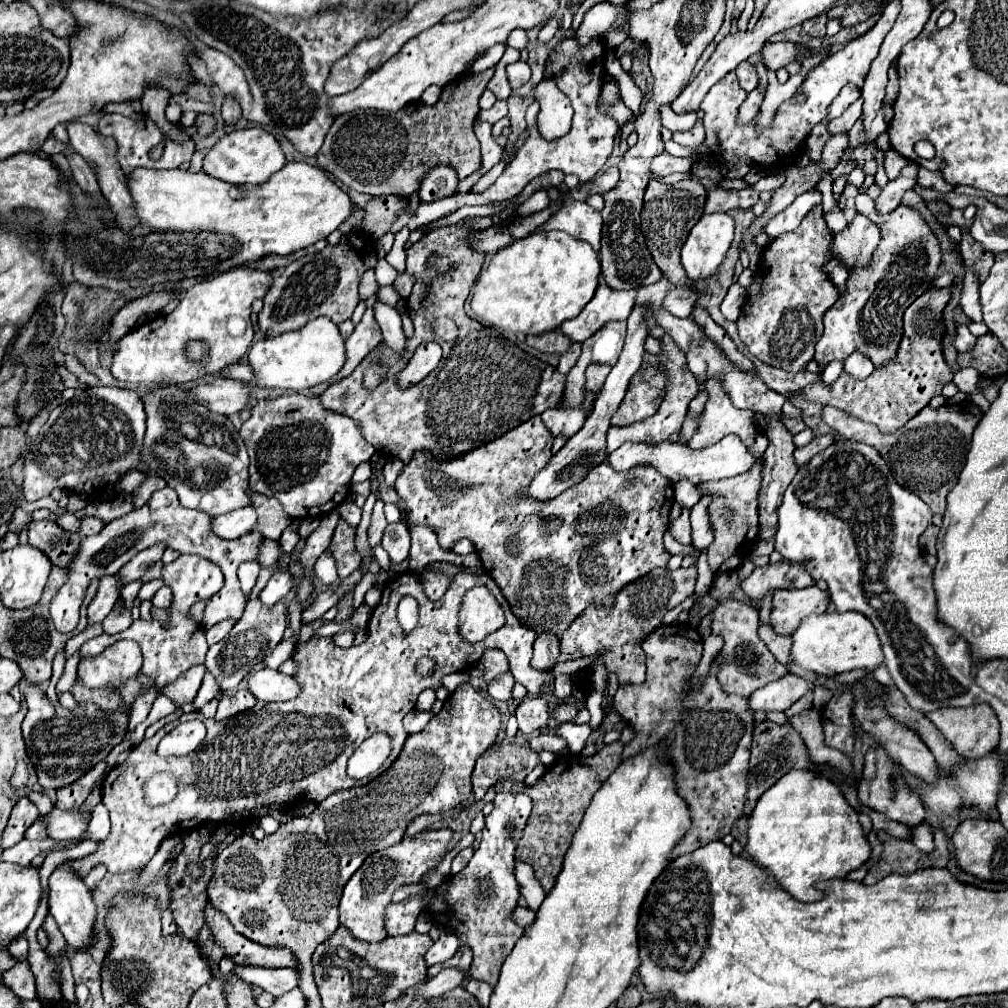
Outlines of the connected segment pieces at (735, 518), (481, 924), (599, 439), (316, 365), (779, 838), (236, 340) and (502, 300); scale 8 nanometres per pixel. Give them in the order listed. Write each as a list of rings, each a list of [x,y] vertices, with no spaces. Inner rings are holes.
[[[753,465],[745,475],[737,475],[733,479],[719,479],[719,481],[705,481],[699,483],[697,489],[701,491],[701,497],[709,497],[709,521],[715,533],[713,543],[707,547],[707,557],[709,557],[709,567],[715,575],[733,571],[743,563],[743,555],[747,553],[747,549],[751,545],[745,545],[749,541],[755,541],[757,531],[759,531],[759,511],[757,511],[757,491],[759,491],[759,483],[761,483],[761,465]],[[737,557],[739,559],[733,559]]]
[[[497,793],[495,807],[485,817],[481,845],[469,865],[461,873],[451,875],[439,889],[429,891],[429,895],[419,895],[407,903],[401,901],[387,907],[387,933],[407,935],[413,931],[419,913],[433,915],[435,921],[449,925],[459,935],[461,945],[467,943],[473,949],[471,977],[495,985],[505,957],[511,953],[515,941],[523,935],[523,929],[511,919],[511,911],[517,907],[519,899],[519,885],[513,877],[513,863],[515,849],[531,815],[531,807],[531,797],[525,793]]]
[[[641,303],[641,305],[635,305],[629,319],[627,319],[627,337],[625,337],[625,347],[621,351],[621,357],[617,361],[617,365],[613,367],[613,371],[609,373],[605,385],[603,385],[603,391],[599,393],[599,397],[595,399],[595,405],[593,405],[593,413],[587,417],[583,429],[573,435],[565,445],[563,449],[551,457],[549,465],[539,471],[539,475],[535,475],[527,495],[539,499],[539,501],[547,501],[547,499],[553,499],[557,497],[559,493],[567,491],[569,487],[573,487],[575,483],[581,483],[585,479],[585,475],[597,467],[599,463],[603,463],[607,459],[607,431],[611,427],[611,417],[615,415],[617,407],[621,405],[623,397],[625,397],[625,391],[629,387],[629,381],[631,377],[637,373],[637,369],[641,367],[643,363],[643,355],[645,355],[645,339],[649,335],[649,329],[647,329],[647,323],[645,323],[645,315],[647,315],[647,303]]]
[[[327,317],[311,319],[307,327],[297,331],[287,331],[273,339],[261,339],[249,351],[249,365],[255,369],[257,385],[271,389],[301,391],[319,383],[327,383],[329,379],[337,377],[345,361],[345,339],[339,333],[339,327]]]
[[[791,771],[791,775],[783,775],[783,779],[775,783],[775,787],[761,795],[749,819],[745,851],[751,859],[757,861],[757,865],[767,867],[769,875],[773,875],[779,885],[799,901],[823,899],[825,893],[819,891],[815,883],[833,877],[845,877],[849,871],[859,869],[871,857],[871,845],[857,821],[857,811],[845,801],[841,791],[829,777],[821,773],[811,775],[811,771]]]
[[[235,267],[227,273],[221,273],[213,279],[195,283],[181,299],[177,309],[169,315],[157,315],[155,319],[131,329],[125,337],[121,337],[115,345],[115,355],[111,363],[111,373],[119,381],[145,383],[149,387],[157,387],[163,381],[173,383],[189,383],[197,381],[205,375],[213,375],[227,365],[239,363],[247,353],[253,327],[251,327],[251,303],[255,299],[263,299],[273,283],[269,271],[251,269],[251,267]],[[191,339],[205,339],[209,343],[209,359],[203,365],[191,363],[183,355],[183,347]]]
[[[563,231],[533,233],[495,253],[489,267],[479,275],[471,309],[479,319],[499,329],[541,335],[581,313],[597,289],[599,275],[599,257],[589,243]]]

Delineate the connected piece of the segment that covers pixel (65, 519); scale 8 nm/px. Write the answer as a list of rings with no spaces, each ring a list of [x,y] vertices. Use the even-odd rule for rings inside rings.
[[[51,513],[51,519],[55,519],[55,521],[57,521],[63,529],[67,529],[67,531],[77,531],[77,527],[79,527],[77,517],[75,517],[73,513],[63,513],[63,515]]]

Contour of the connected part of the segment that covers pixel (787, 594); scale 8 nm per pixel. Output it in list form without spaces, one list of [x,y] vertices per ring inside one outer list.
[[[811,585],[807,589],[785,589],[773,593],[773,611],[771,611],[771,625],[775,633],[787,635],[799,627],[799,623],[813,615],[825,613],[829,607],[829,591]]]

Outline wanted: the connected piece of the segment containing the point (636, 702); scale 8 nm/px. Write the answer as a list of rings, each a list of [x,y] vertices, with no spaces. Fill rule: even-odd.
[[[673,623],[673,625],[663,625],[663,627],[655,629],[655,631],[647,637],[647,641],[643,641],[643,651],[645,651],[645,655],[647,655],[647,679],[645,679],[641,685],[619,687],[617,693],[615,693],[615,697],[613,697],[613,709],[615,709],[619,715],[623,715],[623,719],[625,719],[633,729],[639,731],[637,737],[635,737],[629,745],[625,745],[623,759],[627,759],[627,757],[639,753],[639,751],[645,749],[645,747],[653,747],[653,745],[659,743],[659,739],[667,737],[667,743],[669,743],[669,759],[671,759],[671,763],[675,765],[675,771],[677,771],[679,793],[683,793],[683,799],[687,799],[687,803],[689,803],[689,807],[691,807],[691,819],[693,819],[691,831],[687,831],[687,835],[681,839],[679,847],[675,849],[675,855],[671,855],[671,857],[679,857],[679,855],[685,855],[685,853],[693,853],[695,849],[699,849],[699,847],[703,847],[703,845],[707,845],[707,843],[711,843],[711,841],[715,841],[715,839],[723,839],[725,835],[731,833],[731,827],[735,825],[735,821],[737,821],[739,817],[743,817],[743,805],[745,805],[745,797],[747,797],[747,771],[749,771],[749,755],[751,755],[751,737],[753,737],[753,713],[751,713],[751,709],[747,707],[747,699],[745,699],[745,697],[739,697],[739,695],[733,695],[733,693],[725,693],[725,691],[723,691],[723,687],[717,683],[717,671],[715,671],[713,665],[711,665],[711,669],[705,679],[703,689],[701,689],[699,693],[695,693],[695,697],[681,699],[681,693],[683,693],[683,689],[687,687],[687,681],[693,677],[693,671],[695,671],[695,667],[697,667],[697,663],[699,663],[699,659],[701,659],[701,651],[703,651],[703,639],[701,639],[701,635],[697,633],[697,629],[693,629],[691,625],[677,625],[677,623]]]

